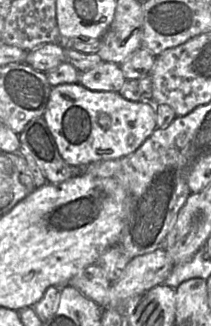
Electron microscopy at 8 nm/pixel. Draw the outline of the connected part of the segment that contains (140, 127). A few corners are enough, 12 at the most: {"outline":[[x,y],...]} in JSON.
{"outline":[[53,86],[42,117],[61,157],[86,167],[135,152],[152,102]]}

